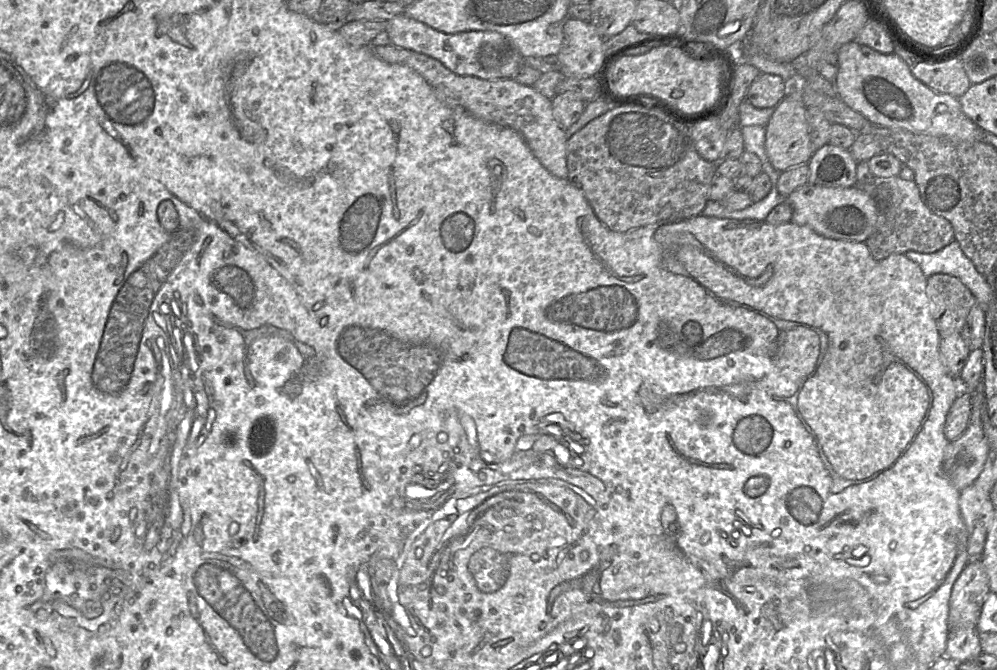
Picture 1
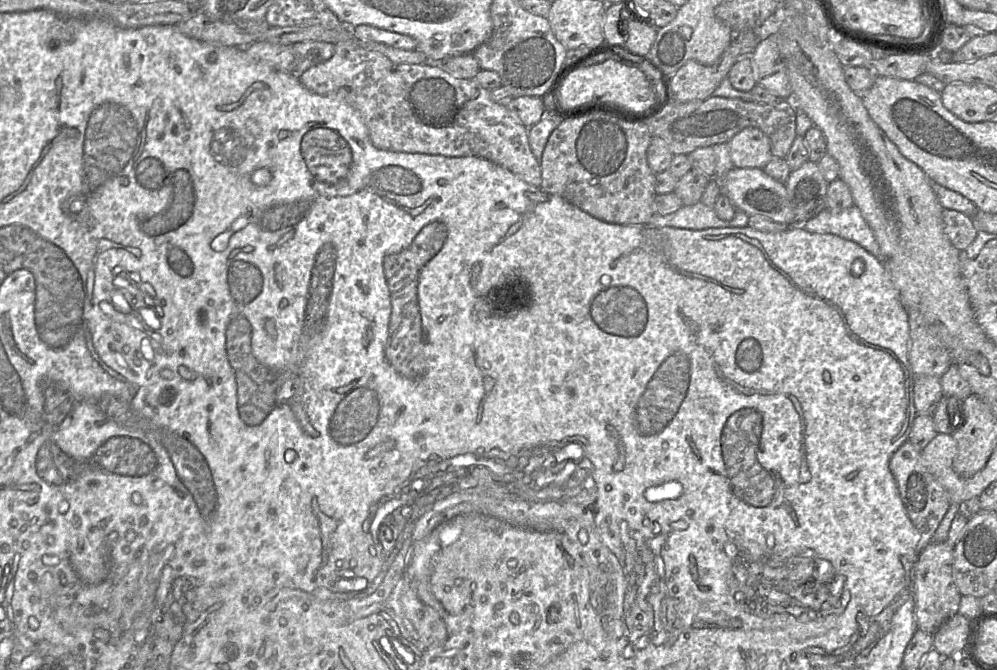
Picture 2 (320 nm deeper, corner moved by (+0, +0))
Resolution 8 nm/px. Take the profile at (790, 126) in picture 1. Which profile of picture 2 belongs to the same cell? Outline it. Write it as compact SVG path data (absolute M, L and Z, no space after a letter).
M749 127L728 143L734 167L763 169L774 157L768 136L759 128Z

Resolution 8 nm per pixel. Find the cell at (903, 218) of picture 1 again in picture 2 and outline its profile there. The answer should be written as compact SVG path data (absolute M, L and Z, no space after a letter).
M944 209L942 219L946 236L959 251L968 248L975 240L978 229L971 217L955 210Z

